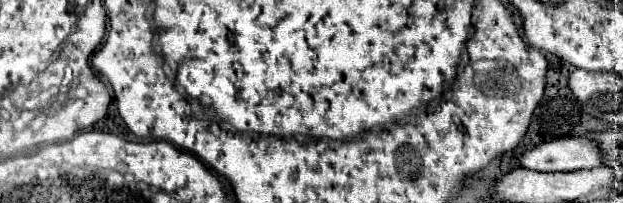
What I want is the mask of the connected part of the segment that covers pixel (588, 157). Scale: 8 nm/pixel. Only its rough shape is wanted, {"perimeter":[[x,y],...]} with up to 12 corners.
{"perimeter":[[553,139],[525,151],[519,165],[572,172],[601,165],[587,139]]}

